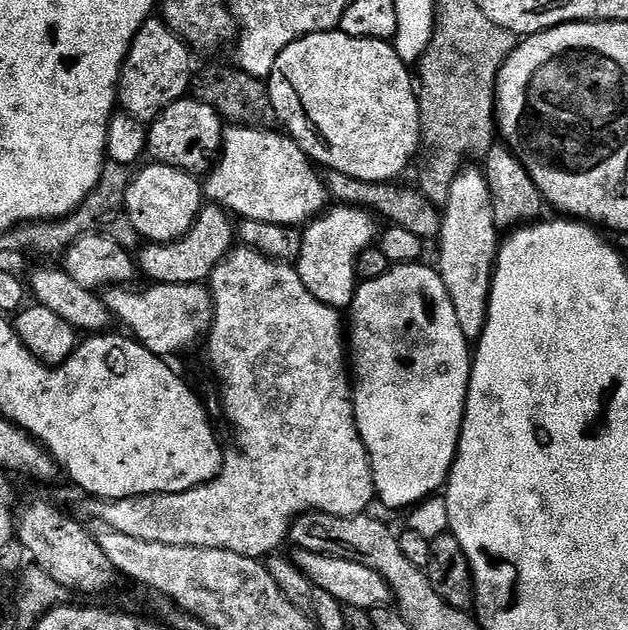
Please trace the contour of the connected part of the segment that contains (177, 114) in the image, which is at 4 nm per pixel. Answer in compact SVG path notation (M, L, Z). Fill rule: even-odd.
M192 96L172 102L148 127L147 154L153 162L190 172L204 171L221 153L223 119L215 108L198 102ZM205 166L205 167L204 167Z

